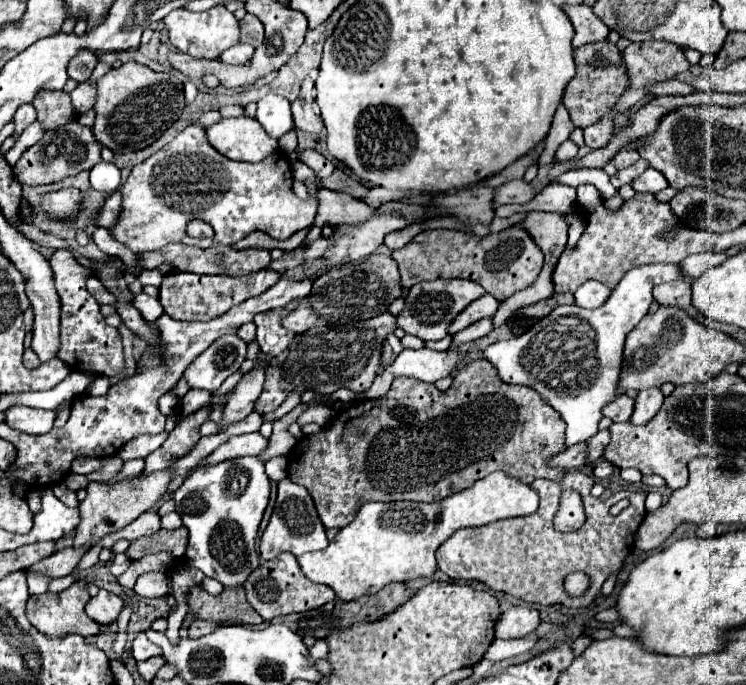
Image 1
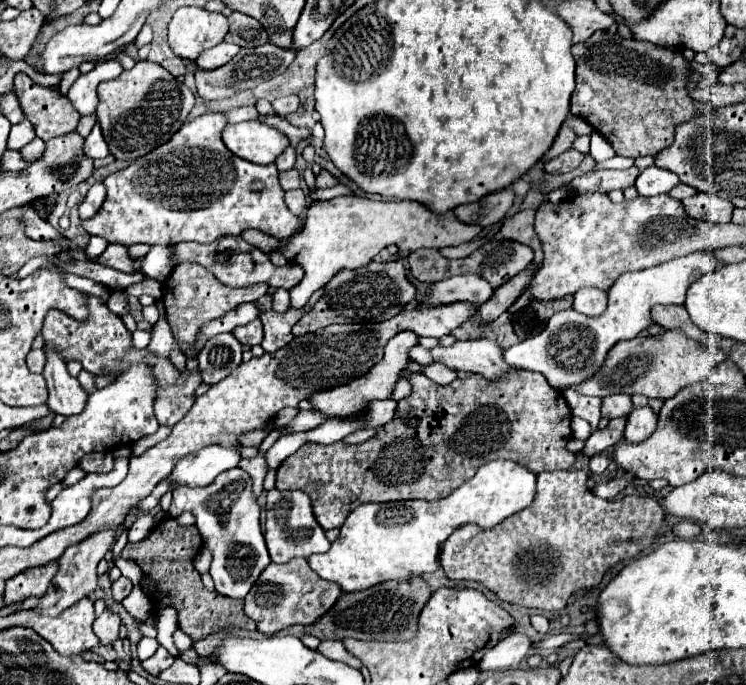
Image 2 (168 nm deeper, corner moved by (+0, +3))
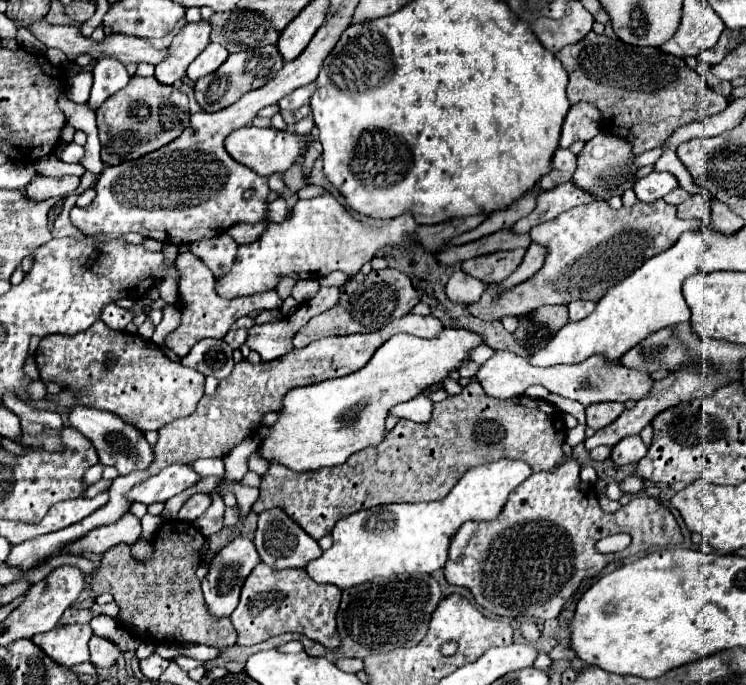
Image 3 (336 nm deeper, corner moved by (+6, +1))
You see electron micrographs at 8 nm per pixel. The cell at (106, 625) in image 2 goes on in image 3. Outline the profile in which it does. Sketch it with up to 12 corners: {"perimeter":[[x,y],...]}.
{"perimeter":[[90,639],[90,663],[108,669],[120,651],[112,641]]}

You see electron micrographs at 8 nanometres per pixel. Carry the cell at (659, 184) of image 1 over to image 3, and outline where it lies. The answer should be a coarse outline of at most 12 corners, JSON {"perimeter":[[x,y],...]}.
{"perimeter":[[652,171],[634,185],[640,201],[668,195],[678,181],[672,173]]}

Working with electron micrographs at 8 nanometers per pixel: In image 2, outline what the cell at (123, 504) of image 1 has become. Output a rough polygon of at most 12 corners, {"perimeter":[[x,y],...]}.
{"perimeter":[[116,525],[70,545],[36,609],[54,617],[96,589]]}

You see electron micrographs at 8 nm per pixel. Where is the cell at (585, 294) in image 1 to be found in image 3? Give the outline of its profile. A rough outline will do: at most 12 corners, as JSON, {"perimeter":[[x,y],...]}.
{"perimeter":[[572,301],[570,321],[580,321],[594,311],[592,301]]}

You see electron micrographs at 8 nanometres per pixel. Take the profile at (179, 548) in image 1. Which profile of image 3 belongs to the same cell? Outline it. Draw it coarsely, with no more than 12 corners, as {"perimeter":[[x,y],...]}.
{"perimeter":[[164,523],[148,563],[104,553],[90,595],[114,595],[144,643],[234,645],[196,569],[206,543]]}

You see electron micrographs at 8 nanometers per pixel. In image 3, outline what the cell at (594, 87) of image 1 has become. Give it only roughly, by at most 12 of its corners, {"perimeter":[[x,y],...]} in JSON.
{"perimeter":[[592,31],[568,101],[636,155],[728,107],[684,59]]}

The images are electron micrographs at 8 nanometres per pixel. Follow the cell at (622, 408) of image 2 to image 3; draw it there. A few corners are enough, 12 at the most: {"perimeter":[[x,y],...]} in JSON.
{"perimeter":[[600,403],[586,409],[586,425],[594,431],[616,421],[624,403]]}

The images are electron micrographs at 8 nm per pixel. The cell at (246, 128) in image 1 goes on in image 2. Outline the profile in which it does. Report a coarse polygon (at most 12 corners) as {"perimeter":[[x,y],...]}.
{"perimeter":[[260,121],[226,125],[224,145],[266,165],[288,137]]}

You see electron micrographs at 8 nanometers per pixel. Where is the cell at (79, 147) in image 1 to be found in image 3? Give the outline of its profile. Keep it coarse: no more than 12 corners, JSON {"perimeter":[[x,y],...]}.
{"perimeter":[[34,177],[26,187],[32,201],[66,197],[80,177]]}

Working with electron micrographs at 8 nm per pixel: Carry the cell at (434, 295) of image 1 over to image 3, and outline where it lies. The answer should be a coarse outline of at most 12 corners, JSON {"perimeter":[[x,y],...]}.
{"perimeter":[[456,271],[446,285],[450,301],[480,299],[486,283]]}

